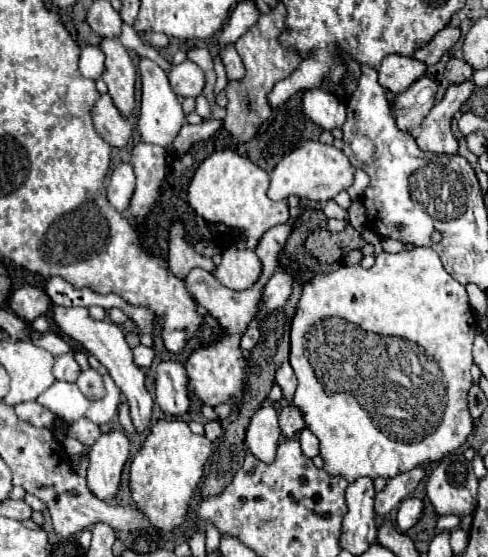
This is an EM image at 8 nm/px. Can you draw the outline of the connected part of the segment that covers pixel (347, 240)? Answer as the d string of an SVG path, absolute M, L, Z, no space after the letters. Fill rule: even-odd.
M351 225L339 233L317 229L317 231L311 231L305 239L307 252L327 265L343 259L345 253L349 253L351 249L361 249L363 245L365 245L363 237L359 241L359 231L355 231Z

